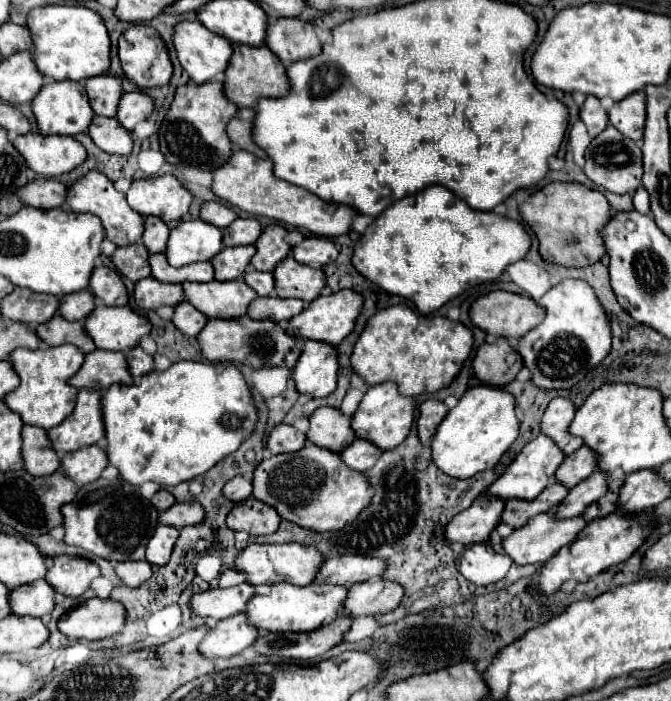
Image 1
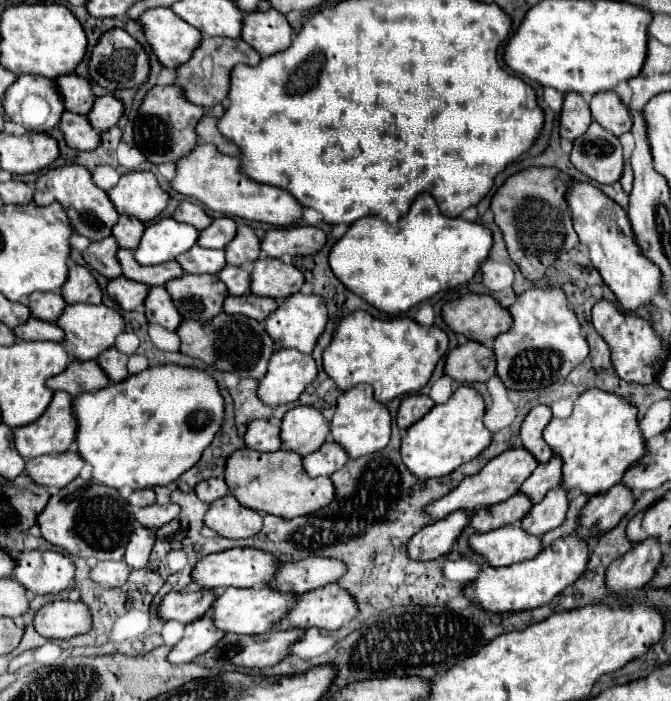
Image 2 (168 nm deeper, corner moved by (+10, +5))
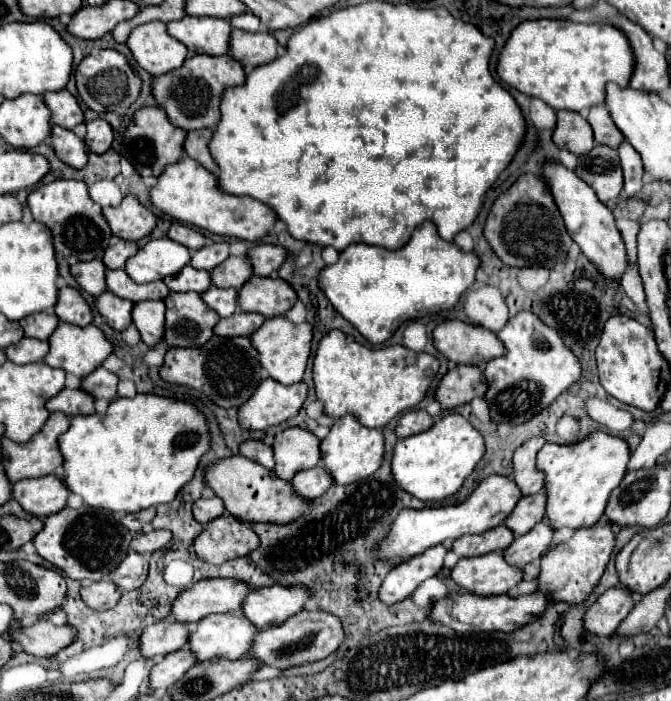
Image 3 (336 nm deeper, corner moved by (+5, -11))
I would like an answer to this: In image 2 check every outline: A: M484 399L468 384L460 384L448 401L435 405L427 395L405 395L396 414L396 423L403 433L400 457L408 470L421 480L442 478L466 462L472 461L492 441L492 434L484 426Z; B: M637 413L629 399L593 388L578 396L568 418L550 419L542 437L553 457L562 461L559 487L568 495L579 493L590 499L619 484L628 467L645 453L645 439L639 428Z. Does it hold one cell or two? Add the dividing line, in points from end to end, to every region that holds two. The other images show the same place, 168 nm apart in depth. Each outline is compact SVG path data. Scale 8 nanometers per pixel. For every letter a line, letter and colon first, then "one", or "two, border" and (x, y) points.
A: two, border (434, 404), (418, 419), (402, 432)
B: one

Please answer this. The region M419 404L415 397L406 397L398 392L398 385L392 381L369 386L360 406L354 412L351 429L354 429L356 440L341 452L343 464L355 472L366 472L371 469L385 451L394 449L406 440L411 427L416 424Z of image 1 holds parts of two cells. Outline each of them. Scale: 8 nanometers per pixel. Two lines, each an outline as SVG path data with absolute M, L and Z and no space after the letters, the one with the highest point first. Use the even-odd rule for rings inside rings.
M392 381L369 386L360 406L352 416L351 429L354 429L355 437L371 441L371 444L388 451L406 440L411 427L416 424L418 408L415 397L401 395L398 385Z
M356 438L350 446L341 452L343 464L347 468L355 469L355 472L366 472L371 469L385 450L371 441Z

